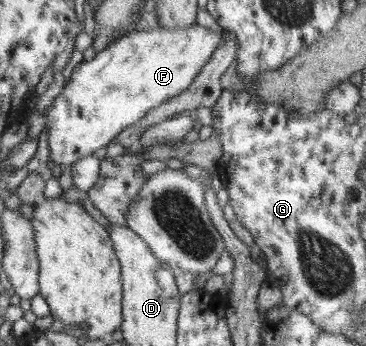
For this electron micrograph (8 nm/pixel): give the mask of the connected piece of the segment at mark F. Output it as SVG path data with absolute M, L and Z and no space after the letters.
M197 23L182 29L159 26L144 31L134 28L96 52L96 56L90 61L80 62L73 69L70 80L63 85L62 93L54 98L50 111L46 113L49 160L55 171L71 168L80 158L101 154L120 132L140 121L150 109L188 89L194 78L199 78L199 71L225 38L223 31L224 28L210 30Z

